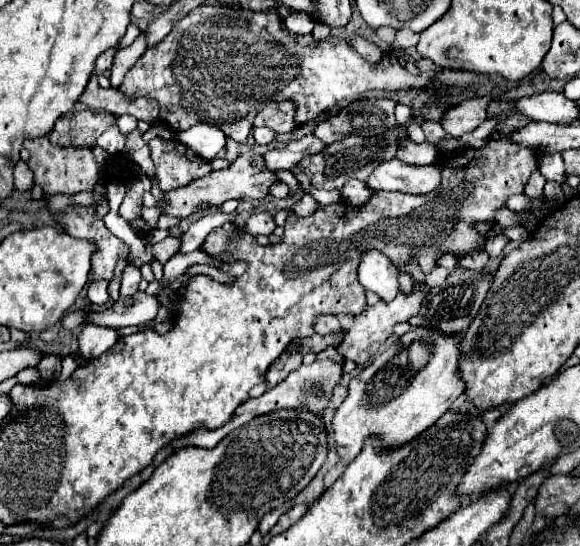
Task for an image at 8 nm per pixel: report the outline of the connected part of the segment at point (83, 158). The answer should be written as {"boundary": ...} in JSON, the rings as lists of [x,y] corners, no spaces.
{"boundary":[[[47,136],[25,140],[25,148],[31,154],[29,168],[35,172],[35,184],[41,184],[45,194],[73,196],[79,192],[91,192],[99,182],[99,164],[91,148],[59,148],[53,146]]]}

